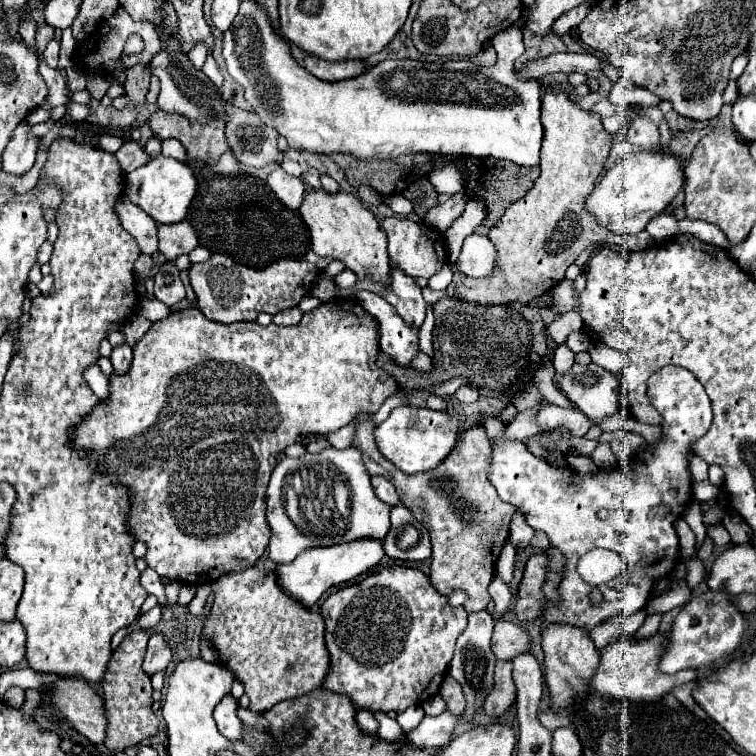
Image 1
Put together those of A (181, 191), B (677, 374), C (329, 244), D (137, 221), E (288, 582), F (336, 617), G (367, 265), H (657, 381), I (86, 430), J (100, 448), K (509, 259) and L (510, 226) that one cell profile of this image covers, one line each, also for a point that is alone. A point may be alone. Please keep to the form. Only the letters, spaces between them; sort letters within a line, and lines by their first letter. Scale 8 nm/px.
A
B H
C G
D
E
F
I J
K L

